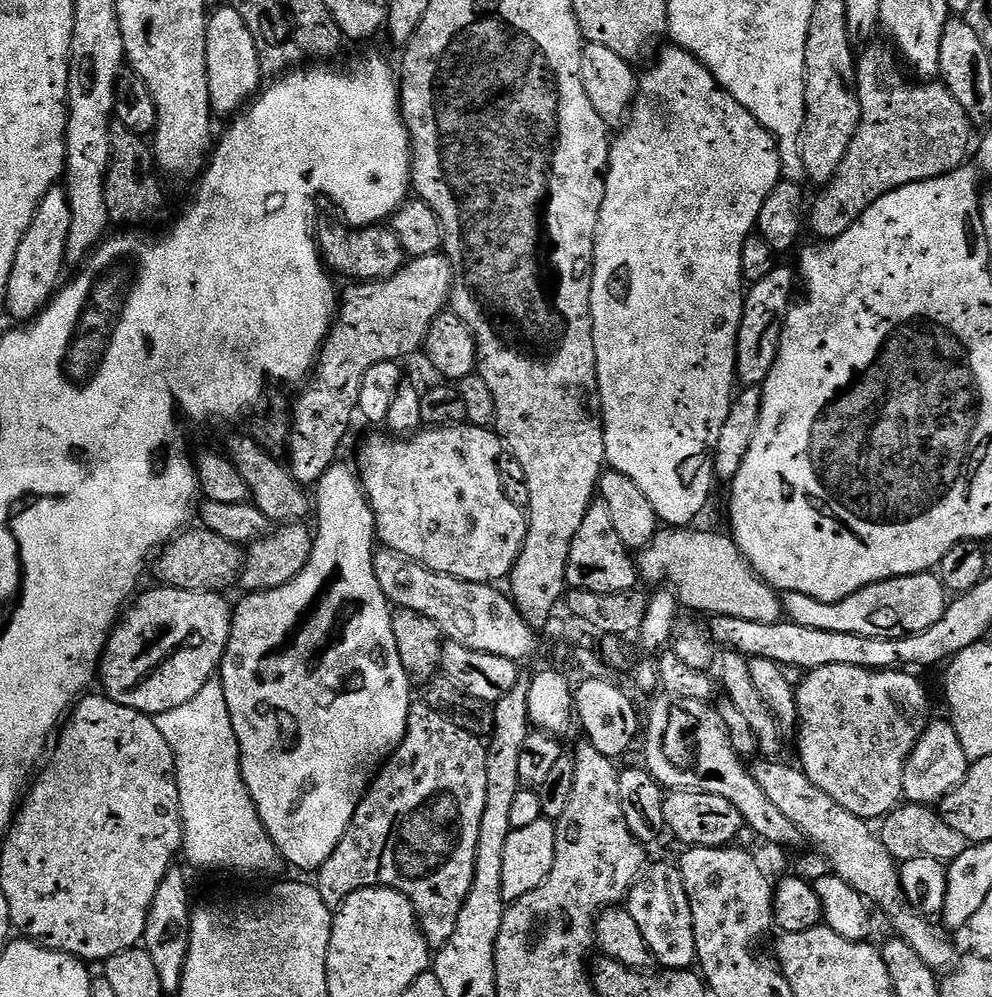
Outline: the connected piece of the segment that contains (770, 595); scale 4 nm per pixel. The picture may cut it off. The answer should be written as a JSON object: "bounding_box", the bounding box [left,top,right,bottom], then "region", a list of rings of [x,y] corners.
{"bounding_box":[639,526,782,624],"region":[[[671,526],[657,531],[656,537],[639,553],[639,579],[643,583],[645,580],[648,584],[656,584],[652,586],[672,584],[668,586],[685,609],[708,612],[709,617],[729,616],[746,622],[777,624],[782,619],[781,593],[748,565],[731,535],[692,531],[696,530]]]}

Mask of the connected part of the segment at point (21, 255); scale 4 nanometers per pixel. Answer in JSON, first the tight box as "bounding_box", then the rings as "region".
{"bounding_box":[6,186,69,322],"region":[[[60,186],[51,188],[39,203],[38,210],[23,235],[22,243],[18,245],[18,254],[14,254],[14,266],[8,279],[6,307],[16,322],[31,322],[48,307],[49,300],[61,283],[60,275],[63,274],[64,268],[66,269],[64,254],[69,228],[68,193]]]}

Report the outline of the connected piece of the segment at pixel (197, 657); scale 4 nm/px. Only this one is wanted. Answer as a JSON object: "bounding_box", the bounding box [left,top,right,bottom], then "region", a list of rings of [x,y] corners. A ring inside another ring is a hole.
{"bounding_box":[98,587,233,718],"region":[[[155,587],[149,592],[141,591],[131,607],[117,619],[112,633],[108,635],[108,644],[100,657],[98,669],[98,684],[104,687],[101,688],[103,695],[153,718],[190,702],[190,698],[194,698],[194,694],[198,694],[198,690],[202,690],[202,686],[206,686],[206,682],[217,675],[226,646],[232,638],[233,613],[230,604],[228,608],[223,600],[225,597],[219,592]]]}

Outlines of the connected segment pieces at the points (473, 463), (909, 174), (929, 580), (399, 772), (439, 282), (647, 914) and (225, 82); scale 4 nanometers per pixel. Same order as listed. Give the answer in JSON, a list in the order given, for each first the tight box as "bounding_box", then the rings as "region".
[{"bounding_box":[358,423,528,585],"region":[[[463,423],[455,428],[429,428],[409,435],[407,438],[397,438],[392,434],[384,436],[372,436],[360,448],[360,464],[358,463],[358,475],[360,485],[364,493],[368,495],[370,506],[376,515],[376,539],[381,545],[406,558],[416,560],[424,564],[430,570],[441,572],[447,576],[453,576],[466,582],[478,582],[479,584],[495,585],[496,580],[511,577],[512,568],[516,564],[518,554],[524,548],[524,539],[528,533],[528,518],[523,507],[520,508],[504,493],[504,484],[500,481],[500,452],[502,453],[502,441],[492,428],[476,428],[470,423]]]},{"bounding_box":[810,43,974,241],"region":[[[869,43],[861,51],[865,52],[862,54],[860,52],[855,61],[857,94],[861,104],[860,125],[850,142],[848,153],[838,166],[836,176],[821,191],[824,193],[810,204],[810,228],[820,235],[817,237],[821,241],[833,240],[846,234],[846,230],[850,230],[852,223],[867,208],[874,206],[878,198],[907,184],[950,174],[967,161],[964,160],[967,156],[969,159],[970,149],[974,144],[974,136],[972,140],[974,125],[969,120],[966,110],[958,106],[954,94],[950,94],[947,86],[942,82],[907,84],[896,69],[897,53],[891,47],[883,48],[876,43]]]},{"bounding_box":[806,571,946,638],"region":[[[926,571],[871,584],[833,604],[823,604],[821,600],[813,600],[810,607],[812,607],[812,613],[806,616],[807,623],[818,630],[838,630],[838,634],[862,634],[866,638],[902,638],[910,634],[918,634],[934,626],[934,622],[942,618],[946,607],[946,593],[939,575]]]},{"bounding_box":[314,703,487,950],"region":[[[413,703],[402,742],[369,783],[334,854],[330,854],[318,869],[314,887],[322,894],[322,902],[335,910],[346,897],[363,888],[398,890],[416,911],[416,921],[420,923],[429,949],[439,950],[450,934],[454,934],[458,914],[466,902],[466,894],[470,894],[470,882],[474,882],[478,826],[482,822],[482,810],[486,810],[487,753],[481,737],[471,736],[466,730],[454,726],[454,722],[430,710],[430,706]]]},{"bounding_box":[286,254,452,486],"region":[[[443,254],[418,256],[409,259],[406,267],[390,278],[356,282],[351,286],[353,288],[345,292],[343,289],[339,297],[338,319],[320,349],[314,379],[303,389],[305,392],[294,400],[294,427],[286,445],[286,464],[292,477],[305,486],[319,485],[322,477],[337,463],[336,451],[352,424],[352,415],[355,417],[358,412],[358,394],[362,390],[362,378],[366,378],[366,370],[383,360],[403,361],[403,356],[412,356],[423,349],[430,326],[449,307],[452,298],[452,267],[448,257]]]},{"bounding_box":[626,864,697,970],"region":[[[656,864],[647,869],[636,879],[632,889],[626,897],[626,911],[630,918],[638,924],[638,930],[642,930],[642,938],[646,938],[646,946],[652,951],[655,963],[664,970],[688,970],[697,963],[696,943],[694,942],[694,922],[690,902],[686,898],[686,886],[680,877],[679,867],[668,864]]]},{"bounding_box":[206,6,262,117],"region":[[[221,6],[217,12],[215,9],[209,15],[208,29],[206,30],[206,70],[210,82],[212,111],[217,117],[235,117],[261,91],[262,73],[258,62],[258,46],[254,46],[254,38],[250,35],[250,29],[247,28],[246,22],[242,22],[242,14],[238,14],[238,10]]]}]

